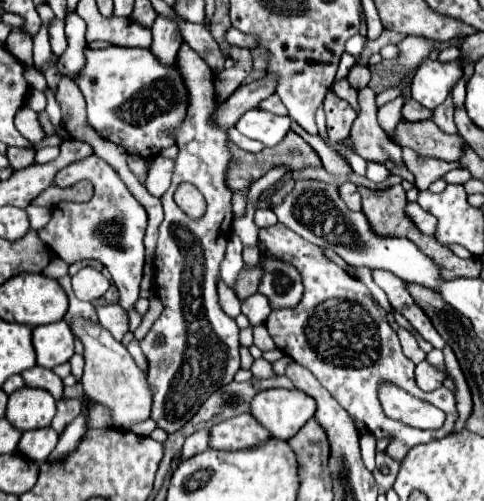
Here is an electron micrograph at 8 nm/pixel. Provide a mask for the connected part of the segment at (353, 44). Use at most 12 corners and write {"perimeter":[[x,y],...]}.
{"perimeter":[[356,34],[346,42],[346,52],[358,56],[366,38]]}

